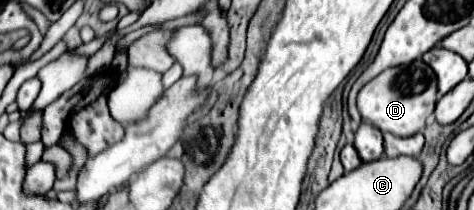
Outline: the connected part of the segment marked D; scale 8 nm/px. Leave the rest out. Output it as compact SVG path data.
M417 58L411 64L387 68L377 78L367 82L357 94L357 108L363 122L373 124L381 132L395 136L411 136L425 128L427 118L433 114L437 102L437 82L435 72Z

